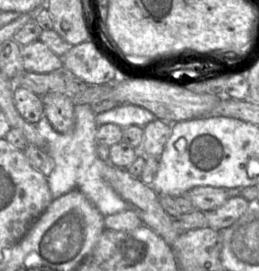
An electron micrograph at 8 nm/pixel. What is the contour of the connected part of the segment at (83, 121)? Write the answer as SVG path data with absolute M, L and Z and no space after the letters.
M76 104L74 128L71 132L60 134L52 128L48 119L43 115L37 122L36 129L46 141L46 152L54 160L54 169L47 176L53 199L76 189L82 192L104 217L128 209L128 204L124 199L102 177L102 170L106 163L97 155L96 133L100 125L108 123L122 128L134 125L144 127L155 119L152 112L133 104L119 104L99 114L95 114L88 104Z

